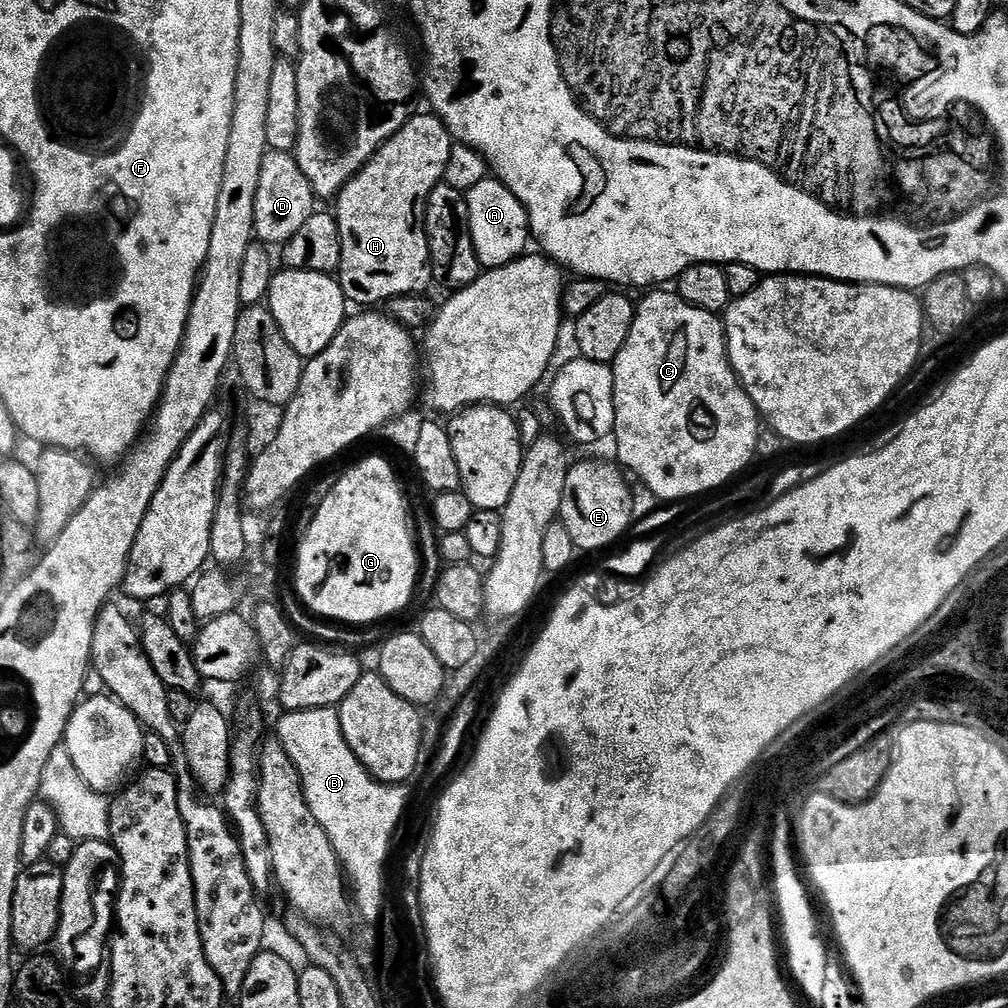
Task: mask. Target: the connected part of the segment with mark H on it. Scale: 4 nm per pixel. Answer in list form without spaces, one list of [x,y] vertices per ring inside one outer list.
[[[413,114],[406,126],[402,126],[400,132],[395,132],[372,155],[363,170],[341,190],[339,196],[335,197],[334,215],[342,242],[338,279],[340,289],[353,305],[380,306],[393,300],[395,296],[424,294],[429,291],[428,287],[433,287],[425,214],[430,194],[443,181],[454,141],[448,127],[435,114],[427,115]]]

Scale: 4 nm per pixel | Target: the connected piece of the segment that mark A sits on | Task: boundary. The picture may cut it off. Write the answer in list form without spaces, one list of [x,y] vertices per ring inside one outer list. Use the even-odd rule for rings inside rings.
[[[486,178],[478,186],[468,189],[468,229],[474,242],[474,250],[480,259],[481,269],[501,268],[519,260],[529,251],[528,240],[533,239],[528,227],[528,211],[504,183],[495,178]]]

